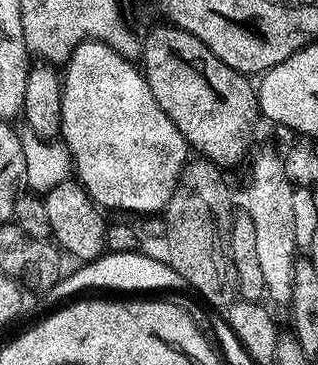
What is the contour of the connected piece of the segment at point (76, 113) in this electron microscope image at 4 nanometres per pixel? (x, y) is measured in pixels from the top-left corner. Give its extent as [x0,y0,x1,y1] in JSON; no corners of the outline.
[61,40,189,214]

